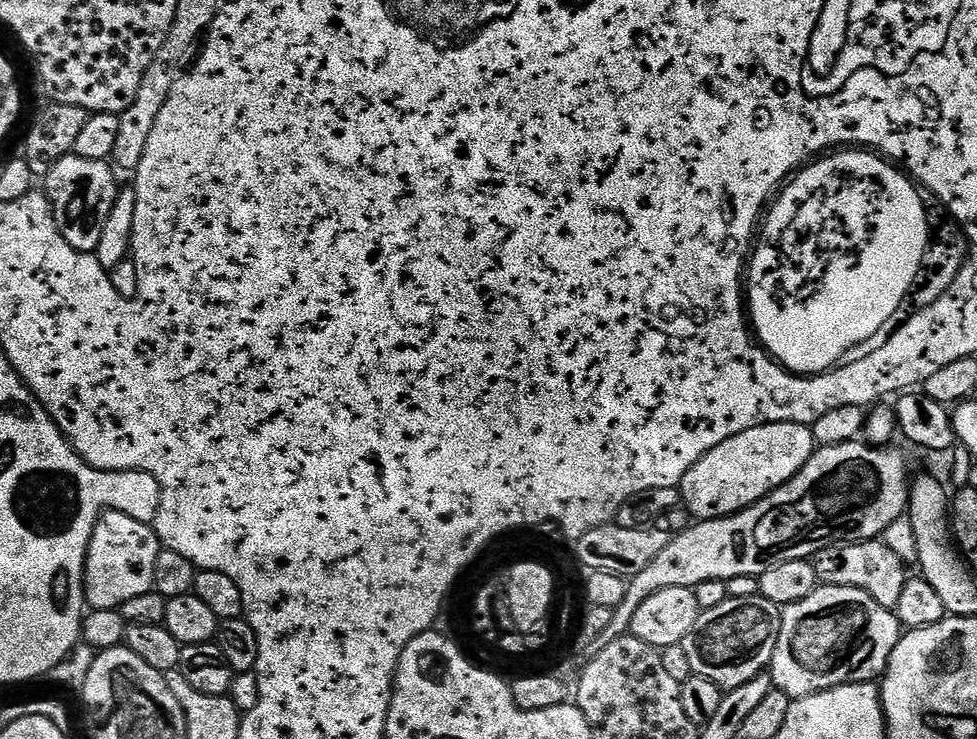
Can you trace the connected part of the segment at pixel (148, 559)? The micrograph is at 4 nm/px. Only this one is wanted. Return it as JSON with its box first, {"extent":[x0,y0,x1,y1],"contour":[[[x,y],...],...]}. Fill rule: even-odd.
{"extent":[84,510,162,610],"contour":[[[105,510],[94,526],[84,563],[84,599],[89,609],[120,610],[123,604],[153,591],[154,562],[158,562],[162,545],[151,523],[143,524],[128,512]]]}

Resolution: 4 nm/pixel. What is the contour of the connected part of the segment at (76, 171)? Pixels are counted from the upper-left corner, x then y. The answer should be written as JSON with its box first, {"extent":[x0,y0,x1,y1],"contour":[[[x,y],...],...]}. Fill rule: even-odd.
{"extent":[42,154,118,253],"contour":[[[73,154],[62,157],[43,177],[42,188],[52,203],[54,222],[73,253],[95,253],[102,238],[102,226],[106,226],[110,210],[114,210],[118,191],[115,174],[108,160],[91,160]]]}

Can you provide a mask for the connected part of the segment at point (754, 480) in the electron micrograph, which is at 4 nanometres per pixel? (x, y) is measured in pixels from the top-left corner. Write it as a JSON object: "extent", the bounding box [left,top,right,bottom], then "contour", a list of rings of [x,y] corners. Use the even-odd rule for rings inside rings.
{"extent":[680,424,818,521],"contour":[[[759,424],[726,438],[710,450],[680,479],[683,507],[697,521],[720,520],[756,504],[774,488],[781,488],[816,451],[818,445],[807,424]]]}

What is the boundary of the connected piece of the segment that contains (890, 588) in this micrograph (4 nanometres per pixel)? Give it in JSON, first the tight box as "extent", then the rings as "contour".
{"extent":[814,538,910,610],"contour":[[[880,538],[863,540],[857,544],[831,544],[816,553],[814,563],[816,579],[821,585],[857,588],[870,594],[870,598],[874,598],[874,602],[878,602],[878,606],[893,610],[898,606],[898,598],[902,595],[902,586],[906,586],[906,582],[910,579],[909,573],[904,573],[906,571],[904,560],[898,558],[898,554],[894,554],[894,550],[890,550],[890,546],[886,546],[883,539]]]}

